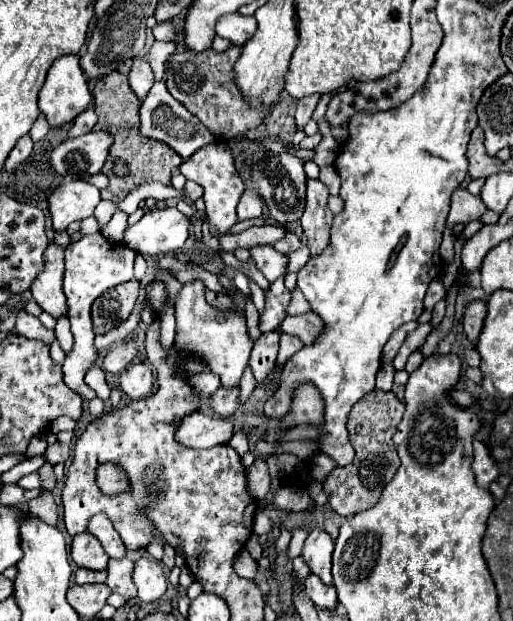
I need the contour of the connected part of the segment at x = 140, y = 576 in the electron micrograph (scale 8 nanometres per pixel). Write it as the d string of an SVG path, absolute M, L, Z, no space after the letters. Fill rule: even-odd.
M140 557L134 565L132 579L138 587L138 599L144 603L152 603L166 593L166 575L162 571L162 563L156 559Z

